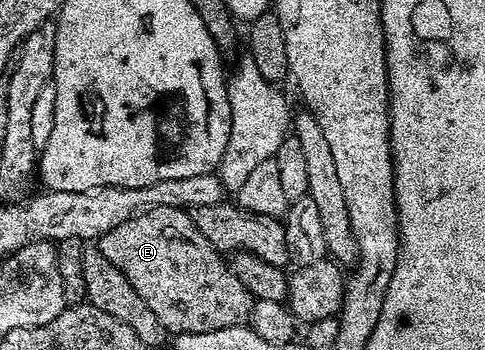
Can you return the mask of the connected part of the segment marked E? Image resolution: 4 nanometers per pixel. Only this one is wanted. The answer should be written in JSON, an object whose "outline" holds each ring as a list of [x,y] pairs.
{"outline":[[[159,206],[131,218],[127,222],[119,222],[115,230],[103,234],[99,238],[99,251],[111,266],[119,266],[119,270],[135,286],[139,298],[151,306],[155,318],[163,322],[163,326],[171,334],[190,332],[203,334],[211,330],[236,328],[250,319],[254,299],[253,295],[239,282],[239,278],[229,269],[226,257],[218,252],[203,234],[199,234],[199,226],[195,226],[192,215],[186,209]]]}

